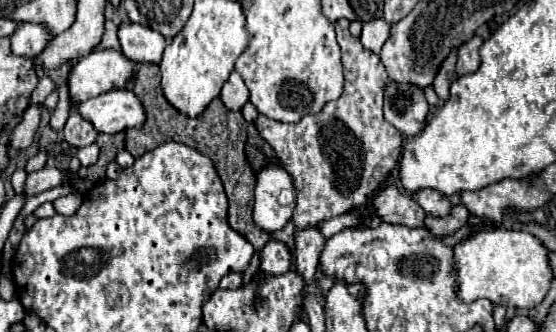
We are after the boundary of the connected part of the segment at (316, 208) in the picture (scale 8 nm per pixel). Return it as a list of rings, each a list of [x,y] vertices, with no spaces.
[[[337,20],[335,32],[337,32],[337,42],[341,46],[343,70],[345,70],[343,94],[337,100],[327,102],[321,112],[307,114],[305,118],[301,118],[299,124],[283,124],[265,118],[263,114],[255,120],[259,134],[271,144],[277,158],[285,164],[285,168],[293,176],[293,184],[297,190],[297,206],[293,210],[293,222],[295,228],[299,230],[307,226],[317,226],[317,222],[345,214],[353,208],[365,208],[369,198],[379,190],[381,182],[395,168],[401,156],[403,134],[383,118],[383,86],[389,78],[385,68],[381,66],[379,56],[363,48],[359,38],[353,38],[349,34],[349,20]]]

